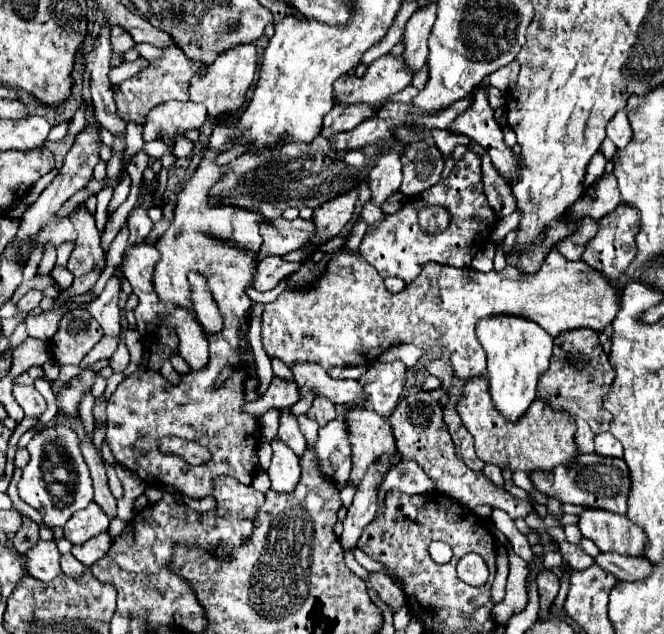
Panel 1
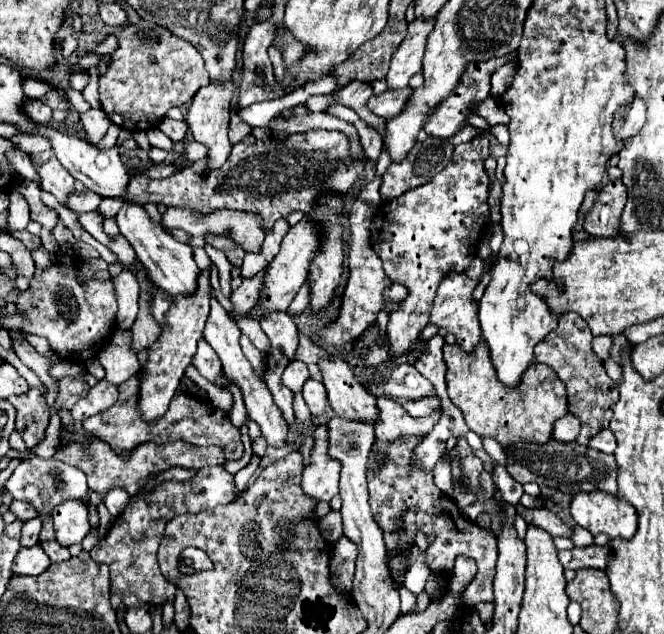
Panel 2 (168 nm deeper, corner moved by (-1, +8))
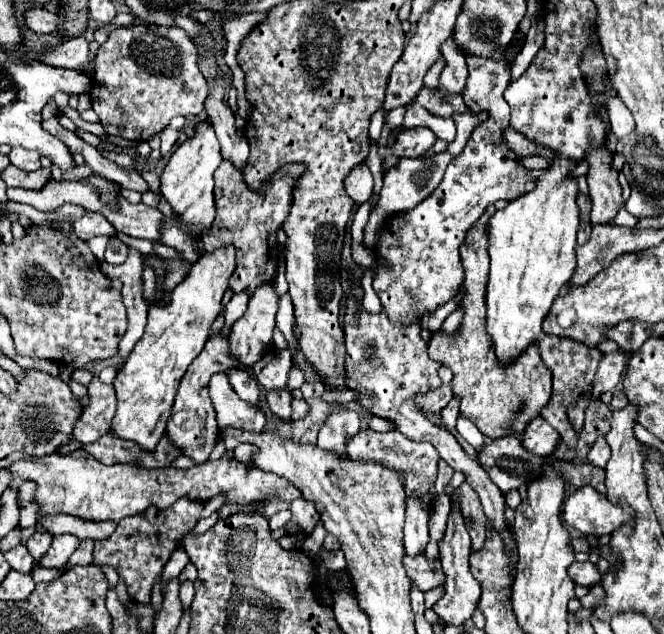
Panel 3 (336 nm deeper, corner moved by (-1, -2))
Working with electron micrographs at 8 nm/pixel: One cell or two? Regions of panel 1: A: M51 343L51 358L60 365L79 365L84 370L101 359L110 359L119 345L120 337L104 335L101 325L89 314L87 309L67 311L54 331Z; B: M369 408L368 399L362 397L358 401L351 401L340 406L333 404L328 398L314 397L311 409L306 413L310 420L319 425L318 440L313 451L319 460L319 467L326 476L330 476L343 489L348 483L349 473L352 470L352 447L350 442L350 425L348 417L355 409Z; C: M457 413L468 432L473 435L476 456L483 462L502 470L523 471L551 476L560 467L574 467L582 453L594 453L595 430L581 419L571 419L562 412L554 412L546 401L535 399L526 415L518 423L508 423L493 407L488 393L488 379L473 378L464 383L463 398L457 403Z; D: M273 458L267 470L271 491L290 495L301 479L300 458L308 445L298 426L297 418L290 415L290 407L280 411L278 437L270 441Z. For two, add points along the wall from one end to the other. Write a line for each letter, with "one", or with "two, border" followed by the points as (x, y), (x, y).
A: two, border (103, 334), (81, 359), (79, 364)
B: two, border (339, 406), (337, 408), (337, 415), (319, 427)
C: two, border (575, 420), (574, 440), (580, 453)
D: two, border (277, 437), (289, 448), (299, 459)

